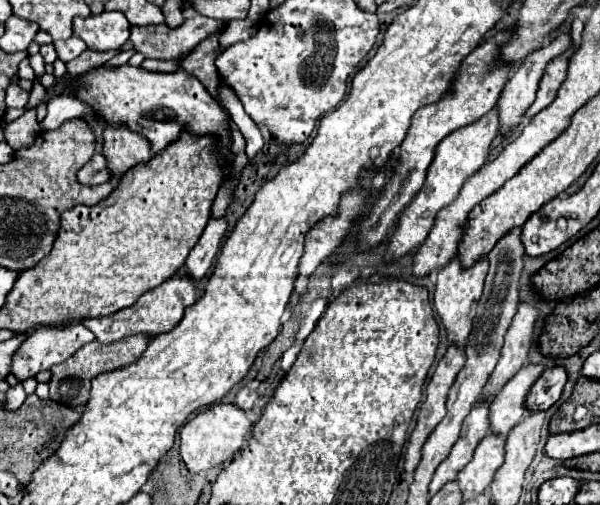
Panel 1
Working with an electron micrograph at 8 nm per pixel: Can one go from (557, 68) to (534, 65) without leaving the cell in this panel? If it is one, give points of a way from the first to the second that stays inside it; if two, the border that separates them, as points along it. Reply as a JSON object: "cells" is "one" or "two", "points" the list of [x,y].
{"cells":"two","points":[[524,119],[526,109],[530,108],[530,105],[532,105],[536,98],[536,93],[546,67],[550,64],[550,61],[562,56],[572,47]]}

